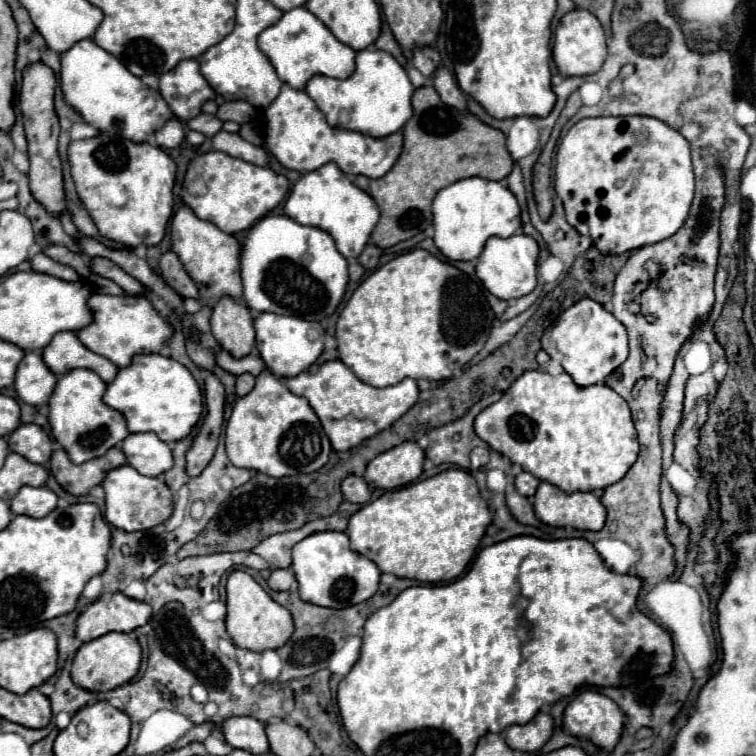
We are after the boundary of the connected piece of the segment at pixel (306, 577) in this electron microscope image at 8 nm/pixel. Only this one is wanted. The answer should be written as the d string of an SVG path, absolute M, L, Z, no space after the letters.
M340 531L312 533L292 547L292 569L296 573L300 597L308 603L332 609L344 609L370 599L378 591L380 569L378 565L352 551L350 539Z

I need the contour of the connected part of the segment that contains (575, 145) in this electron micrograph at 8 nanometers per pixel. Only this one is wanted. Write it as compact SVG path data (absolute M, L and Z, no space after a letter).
M628 115L628 117L588 117L588 119L580 119L562 139L562 143L558 145L558 153L556 153L556 173L554 173L554 189L558 193L558 197L564 203L566 209L566 221L578 229L578 233L582 235L590 235L592 243L598 247L600 253L604 255L620 255L626 251L634 251L640 249L644 245L652 245L658 241L664 241L668 237L672 237L684 223L690 205L692 205L692 197L694 197L694 173L692 173L692 159L690 159L690 145L686 141L686 137L682 133L678 133L676 129L672 129L670 125L664 125L664 121L656 119L656 117L640 117L640 115Z

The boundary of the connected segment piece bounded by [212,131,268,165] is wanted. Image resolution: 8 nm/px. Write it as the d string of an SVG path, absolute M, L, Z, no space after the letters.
M218 131L212 137L212 149L214 151L222 151L228 153L230 157L238 157L242 161L254 163L254 165L266 165L268 157L266 151L262 147L254 147L248 141L244 141L238 133L226 133L226 131Z

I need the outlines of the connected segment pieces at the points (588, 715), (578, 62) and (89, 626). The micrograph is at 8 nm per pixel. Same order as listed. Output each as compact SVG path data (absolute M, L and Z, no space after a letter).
M582 691L566 707L564 727L572 735L586 737L596 747L612 751L622 735L624 713L610 697L596 691Z
M572 9L570 13L566 13L554 31L552 55L558 65L560 75L564 75L564 77L596 73L608 55L606 37L604 37L604 29L602 29L600 21L596 17L592 17L592 13L588 13L586 9Z
M114 593L110 601L98 599L86 607L76 621L76 637L80 641L92 641L110 631L130 633L146 625L150 615L152 607L148 603Z

